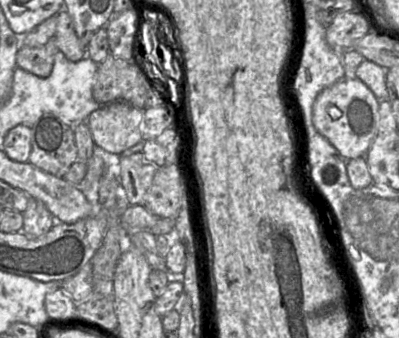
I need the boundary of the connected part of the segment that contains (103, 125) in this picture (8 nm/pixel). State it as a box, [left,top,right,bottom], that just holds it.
[87,101,144,154]

